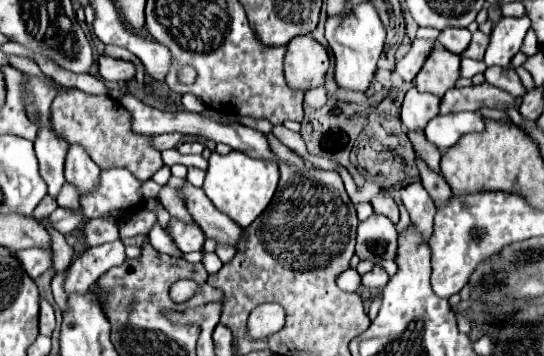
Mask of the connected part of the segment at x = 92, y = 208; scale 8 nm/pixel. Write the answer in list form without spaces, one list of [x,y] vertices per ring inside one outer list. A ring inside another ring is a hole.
[[[114,168],[114,170],[102,170],[100,174],[100,188],[96,196],[82,196],[80,204],[84,204],[84,216],[86,218],[100,218],[106,212],[112,210],[124,210],[132,212],[138,202],[142,206],[140,184],[128,170]]]

